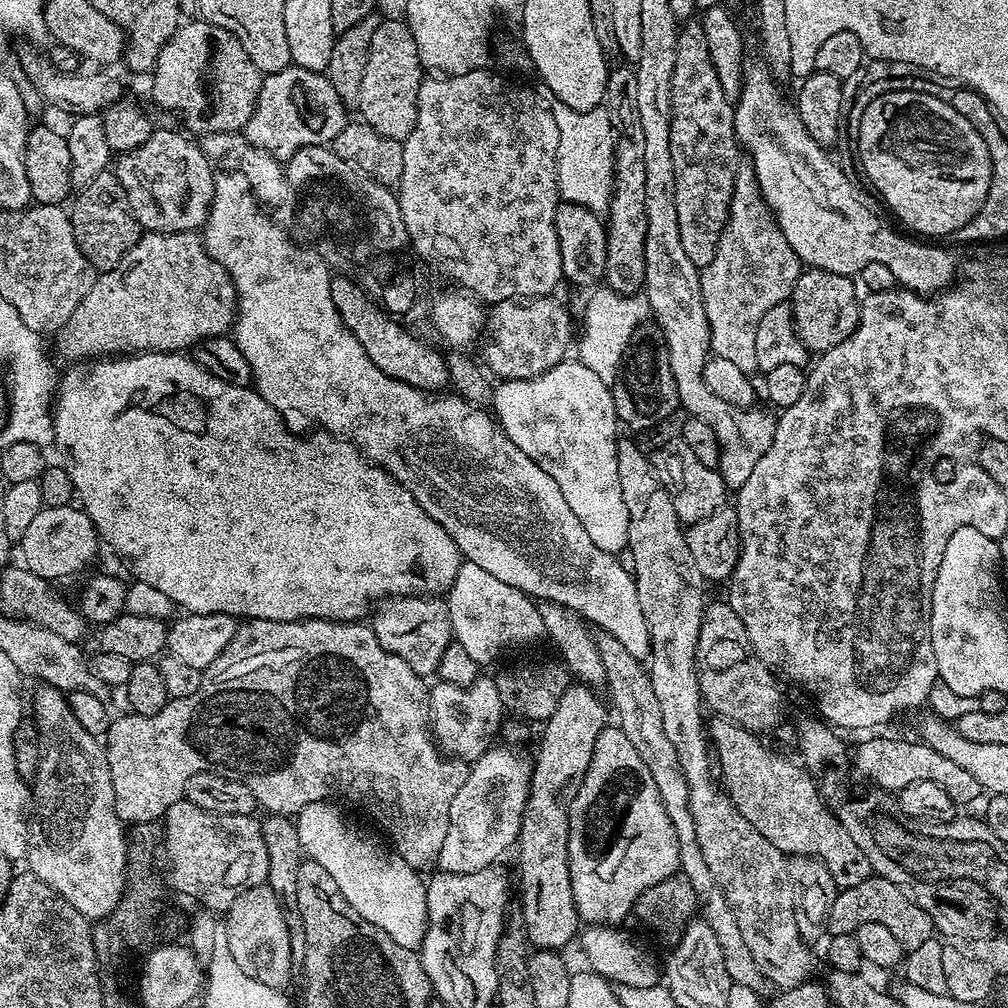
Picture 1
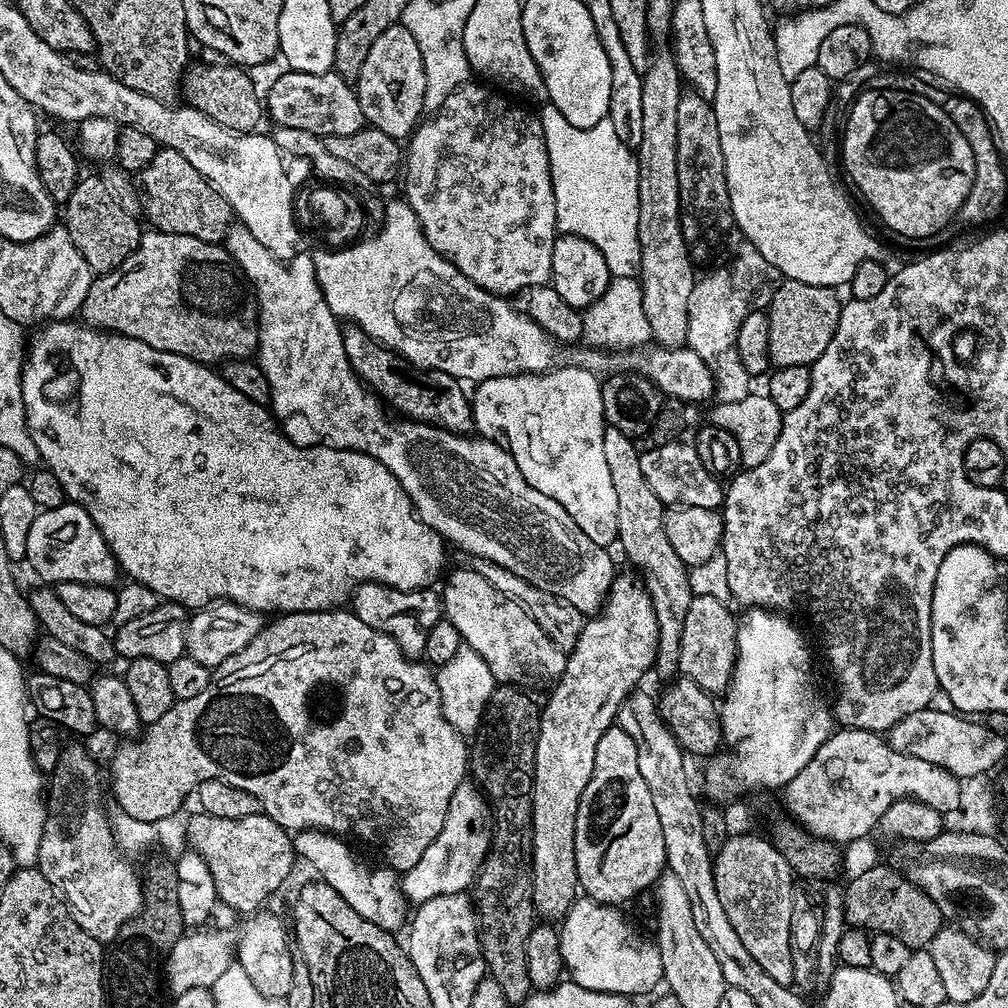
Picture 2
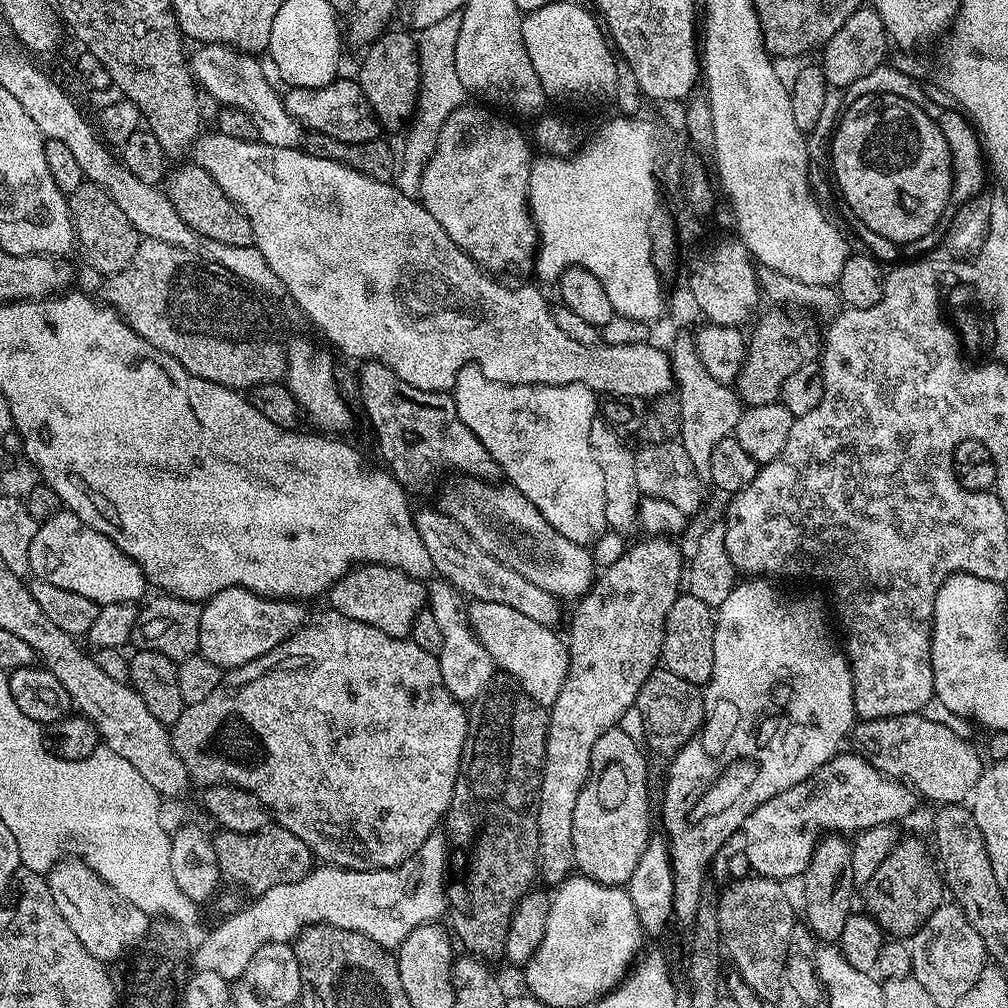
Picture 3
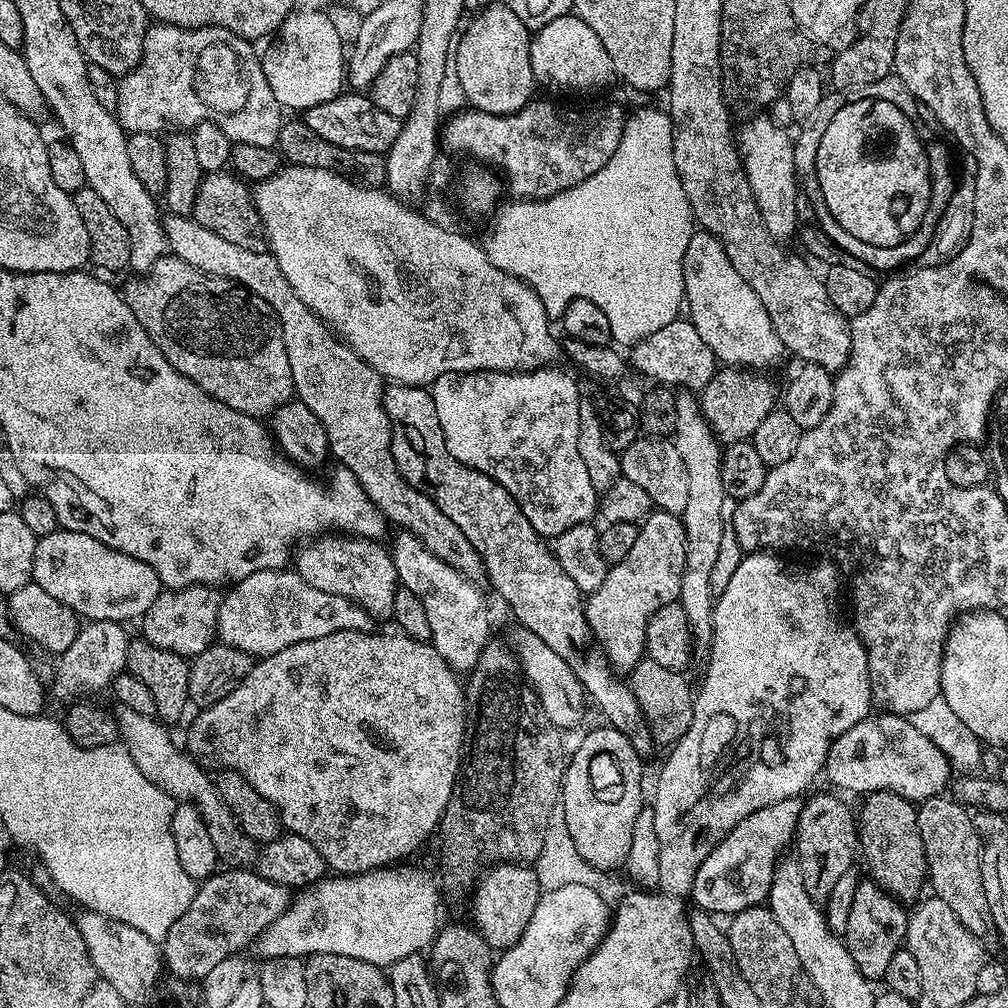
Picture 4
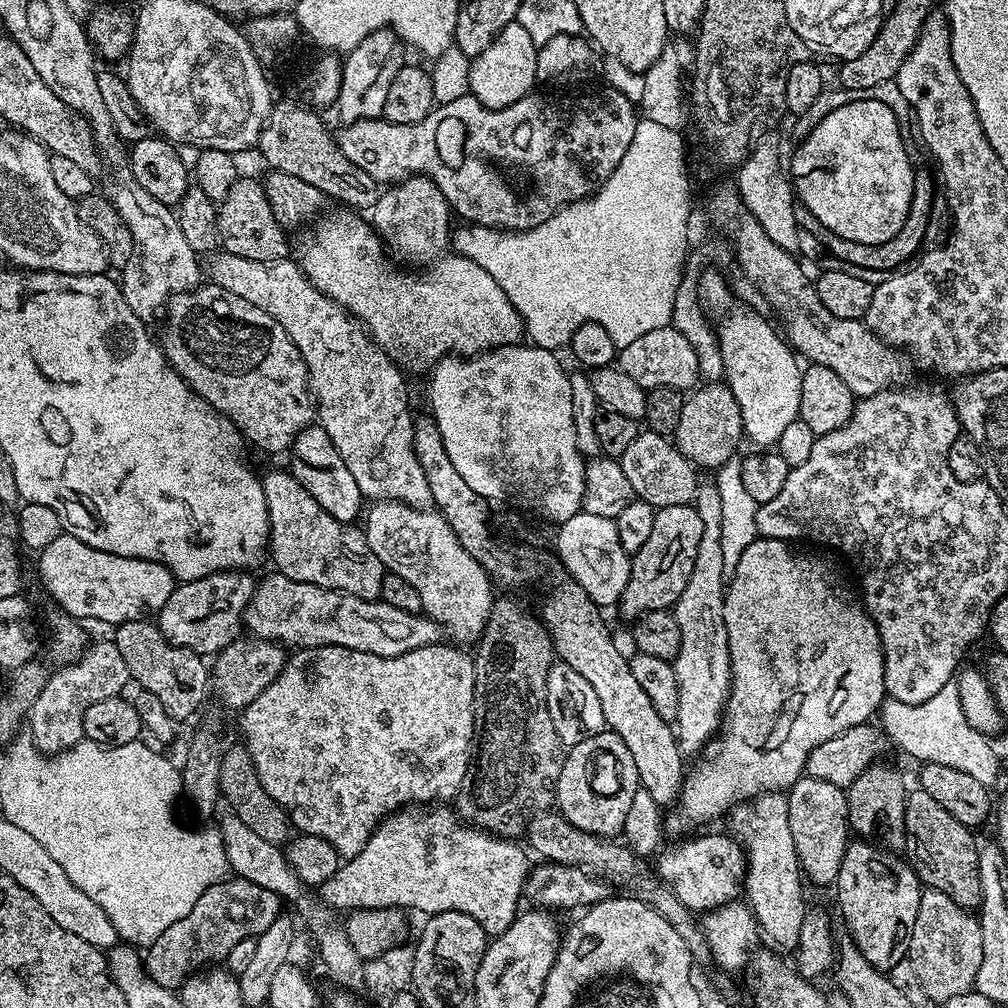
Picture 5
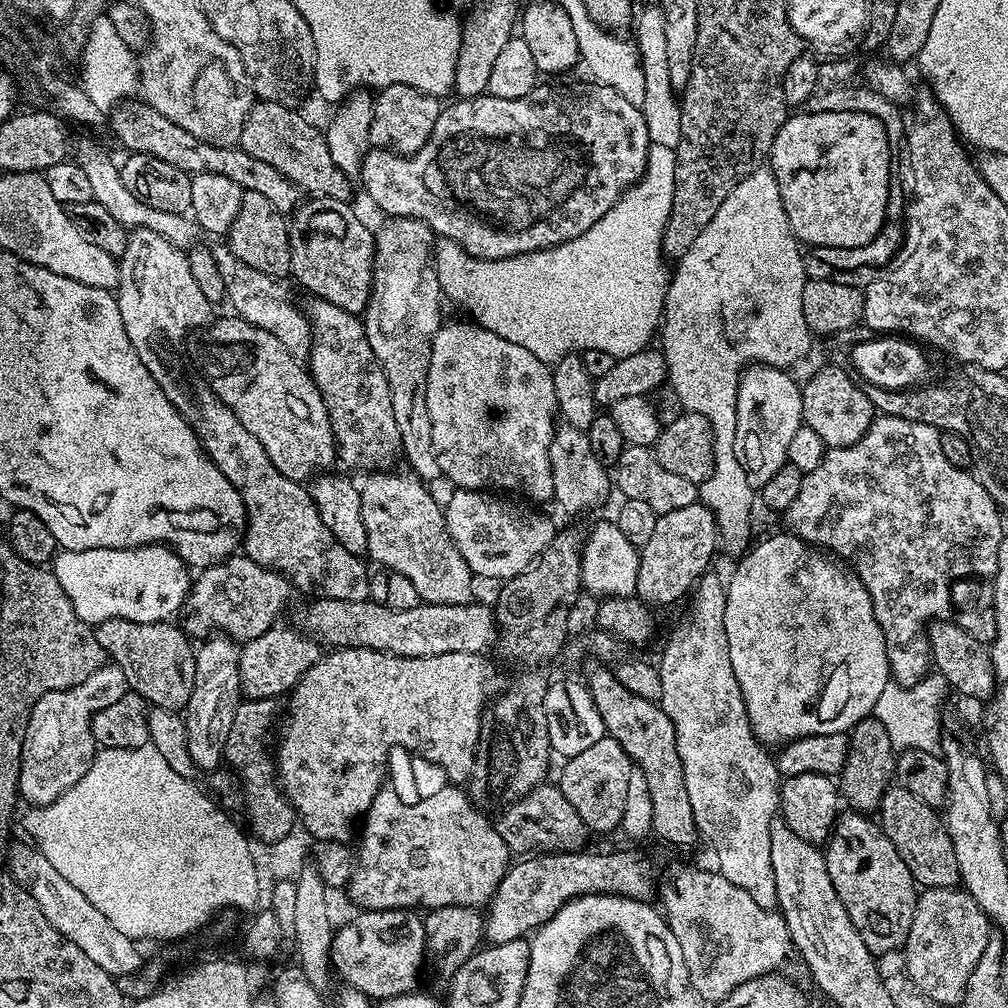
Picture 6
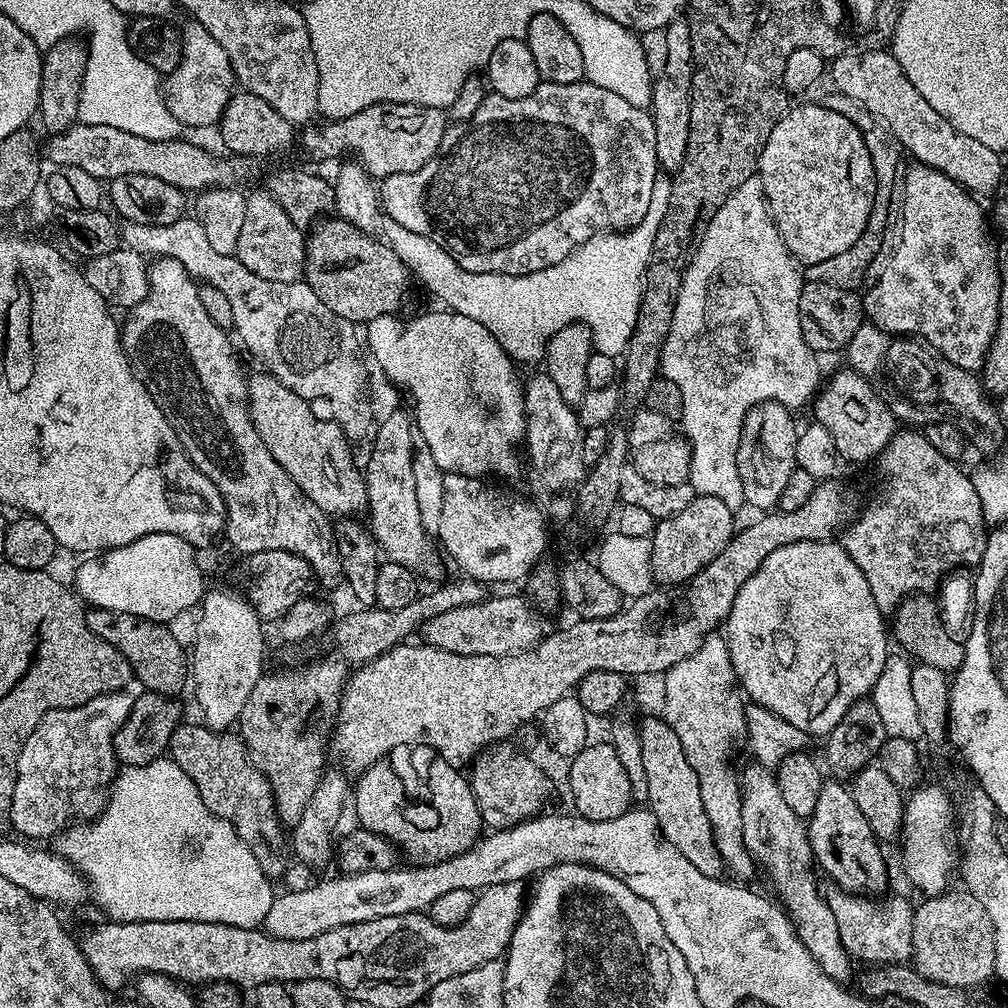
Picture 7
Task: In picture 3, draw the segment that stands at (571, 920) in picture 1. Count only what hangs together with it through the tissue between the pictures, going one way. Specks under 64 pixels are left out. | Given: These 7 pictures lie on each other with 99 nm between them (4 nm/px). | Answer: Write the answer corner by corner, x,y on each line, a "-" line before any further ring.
649,535
637,544
629,543
625,547
624,553
618,562
603,569
595,577
594,583
583,596
579,597
576,613
572,616
572,633
566,636
568,645
568,673
564,679
564,684
557,694
556,700
550,705
548,714
548,737
544,743
544,770
540,773
540,803
536,805
536,817
538,818
538,834
540,835
540,859
538,861
538,872
541,877
552,883
552,886
559,885
568,879
574,872
574,806
578,802
578,794
584,789
584,784
588,780
590,770
590,754
594,742
606,734
606,730
617,727
621,723
620,719
629,711
636,707
636,699
646,682
646,678
661,663
660,651
662,650
662,638
664,637
664,623
666,614
670,606
675,602
678,593
682,588
682,568
680,572
680,548
676,545
677,541
672,538
665,538
661,535

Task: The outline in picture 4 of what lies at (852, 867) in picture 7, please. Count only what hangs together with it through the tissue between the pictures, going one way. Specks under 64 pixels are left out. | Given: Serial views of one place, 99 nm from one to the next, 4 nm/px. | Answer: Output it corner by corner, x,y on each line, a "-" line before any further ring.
860,882
854,891
854,902
850,908
849,924
842,939
848,945
850,958
869,982
879,981
886,974
890,958
905,943
908,935
908,917
905,905
885,892
875,882

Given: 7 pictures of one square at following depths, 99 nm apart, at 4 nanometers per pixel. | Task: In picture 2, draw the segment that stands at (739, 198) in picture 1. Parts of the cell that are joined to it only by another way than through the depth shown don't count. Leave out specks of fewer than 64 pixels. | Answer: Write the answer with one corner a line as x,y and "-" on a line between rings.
743,247
737,250
736,257
725,268
716,268
709,276
701,275
694,290
690,290
686,344
698,354
698,358
708,356
708,344
704,344
704,340
728,340
728,349
735,352
744,319
752,312
767,309
776,292
778,273
774,265
766,262
756,248

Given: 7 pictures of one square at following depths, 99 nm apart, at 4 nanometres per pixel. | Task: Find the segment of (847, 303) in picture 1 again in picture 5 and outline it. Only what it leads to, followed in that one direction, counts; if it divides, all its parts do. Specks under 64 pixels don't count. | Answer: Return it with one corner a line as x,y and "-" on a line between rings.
708,382
685,395
682,418
674,433
676,449
697,469
717,470
737,455
736,447
745,439
744,423
738,402
724,382

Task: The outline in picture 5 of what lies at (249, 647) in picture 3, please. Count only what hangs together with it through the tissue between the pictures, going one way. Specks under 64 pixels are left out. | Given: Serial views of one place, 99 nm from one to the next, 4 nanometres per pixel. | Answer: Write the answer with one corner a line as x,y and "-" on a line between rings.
271,575
257,583
244,610
243,627
259,640
274,640
292,650
346,646
379,656
397,656
441,643
440,624
420,612
397,610
379,598
363,600
354,594
314,586
310,582
294,582
294,578

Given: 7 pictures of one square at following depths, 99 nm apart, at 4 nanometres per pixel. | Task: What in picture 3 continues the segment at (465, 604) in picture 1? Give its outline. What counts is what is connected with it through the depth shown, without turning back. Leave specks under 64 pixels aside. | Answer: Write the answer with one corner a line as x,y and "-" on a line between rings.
472,600
467,605
467,609
468,624
474,635
482,642
482,646
486,646
486,654
490,654
493,665
499,671
501,668
506,675
513,676
520,683
519,691
523,695
533,696
535,700
545,706
553,704
568,673
567,643
561,637
559,640
553,629
533,622
530,618
526,618
526,614
518,614
518,610
514,610
514,606
506,606
502,602
490,602
489,600

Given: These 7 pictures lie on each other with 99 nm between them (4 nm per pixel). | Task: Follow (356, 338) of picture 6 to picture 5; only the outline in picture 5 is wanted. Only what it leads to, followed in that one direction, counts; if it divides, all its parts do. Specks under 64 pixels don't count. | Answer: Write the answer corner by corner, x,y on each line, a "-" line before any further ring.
217,250
207,257
206,260
206,276
211,283
217,284
222,290
230,290
234,294
238,294
238,298
246,298
246,302
254,302
254,306
258,306
258,310
266,310
266,314
270,314
270,318
274,318
278,322
278,326
282,326
282,330
286,330
286,334
294,342
294,346
299,350
301,358
304,359
304,365
308,371
308,387
314,401
314,416
321,428
326,430
326,434
330,434
330,442
334,442
334,450
338,450
338,454
342,454
342,462
346,462
346,466
350,470
350,475
354,478
354,482
358,482
358,490
361,497
367,498
369,501
379,502
382,500
393,500
399,504
409,504
412,508
422,508
425,510
433,507
432,495
430,494
430,482
426,482
426,474
422,474
422,466
418,462
418,458
412,449
412,429
414,427
414,415
408,409
408,384
404,381
404,376
399,372
397,361
393,360
387,352
382,351
377,344
368,335
363,324
356,319
355,316
349,316
342,306
338,306
338,302
334,302
330,298
326,298
326,294
322,294
314,285
309,282
301,271
299,263
295,259
285,258
282,260
271,260
270,262
254,262
254,258
238,258
238,254
230,254
223,250

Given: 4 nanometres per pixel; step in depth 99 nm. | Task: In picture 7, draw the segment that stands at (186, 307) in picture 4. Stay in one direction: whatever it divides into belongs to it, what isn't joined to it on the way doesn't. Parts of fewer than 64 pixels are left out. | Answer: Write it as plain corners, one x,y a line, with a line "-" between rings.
249,375
246,380
248,416
274,462
294,478
302,494
306,494
306,498
328,517
359,517
359,512
361,515
368,507
368,491
361,465
356,465
352,457
353,445
348,437
334,421
324,419
309,401
279,384
275,376
259,375

